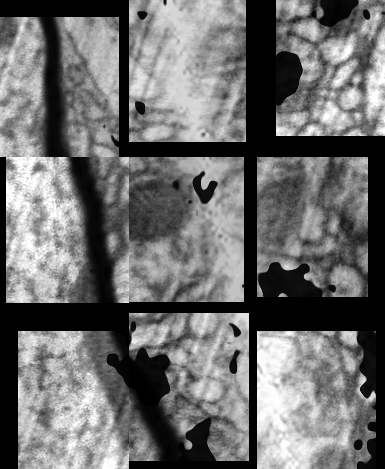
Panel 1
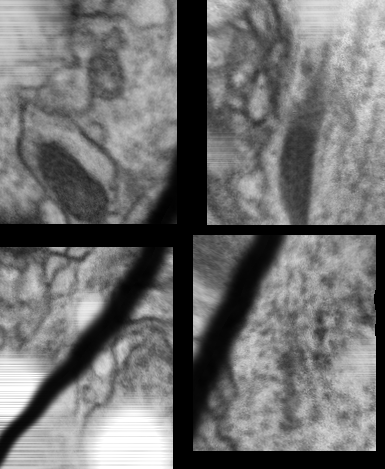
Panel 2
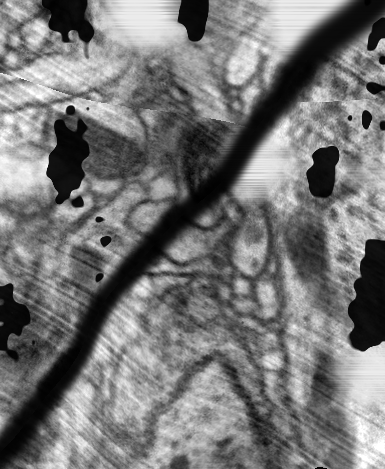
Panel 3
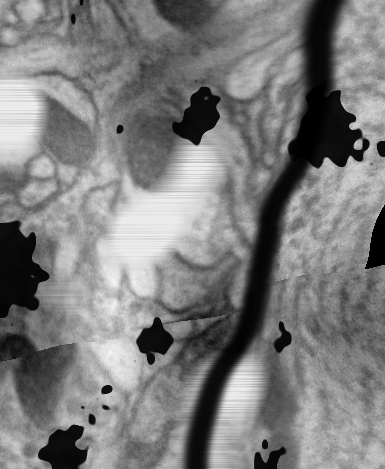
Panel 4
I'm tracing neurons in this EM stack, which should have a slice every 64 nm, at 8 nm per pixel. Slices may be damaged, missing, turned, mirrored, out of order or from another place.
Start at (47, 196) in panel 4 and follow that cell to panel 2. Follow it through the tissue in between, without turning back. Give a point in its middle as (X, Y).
(52, 263)

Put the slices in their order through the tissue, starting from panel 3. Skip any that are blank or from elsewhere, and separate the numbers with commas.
3, 4, 2, 1

